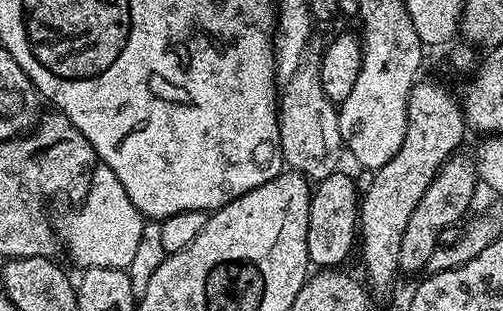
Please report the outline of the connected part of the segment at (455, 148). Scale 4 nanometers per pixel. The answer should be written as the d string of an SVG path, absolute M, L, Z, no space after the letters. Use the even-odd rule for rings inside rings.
M417 82L408 98L408 124L402 149L398 149L386 165L375 168L373 175L376 176L362 191L358 227L362 232L362 247L364 243L366 283L373 292L391 289L400 271L398 253L402 253L402 233L406 233L406 224L442 164L461 150L464 131L466 120L461 100L457 96L455 99L440 83Z

